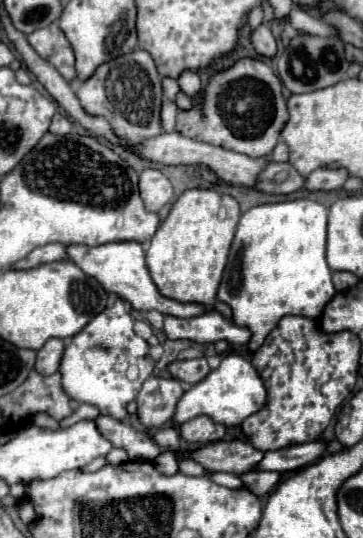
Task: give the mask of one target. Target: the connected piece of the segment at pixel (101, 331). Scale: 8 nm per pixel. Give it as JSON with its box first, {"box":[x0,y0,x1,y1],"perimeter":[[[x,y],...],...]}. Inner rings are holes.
{"box":[60,298,156,420],"perimeter":[[[118,298],[112,308],[106,308],[94,316],[76,336],[72,336],[60,362],[62,388],[72,400],[92,404],[100,410],[100,414],[112,416],[116,420],[128,418],[126,404],[136,398],[140,386],[152,374],[156,364],[148,352],[148,342],[136,336],[132,328],[134,320],[124,300]],[[130,368],[136,368],[136,378],[128,376]]]}

